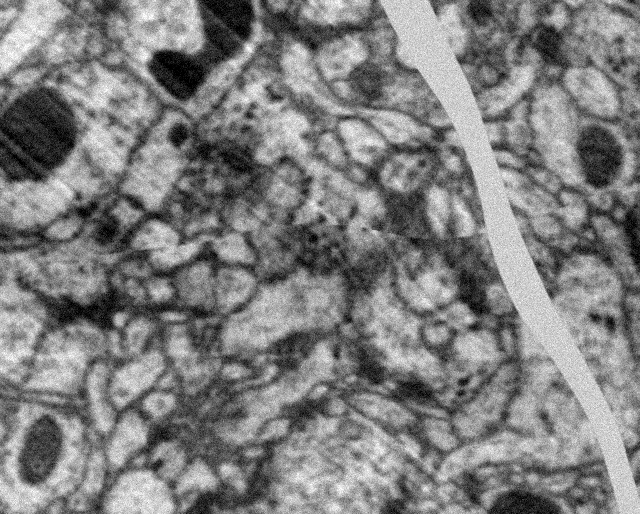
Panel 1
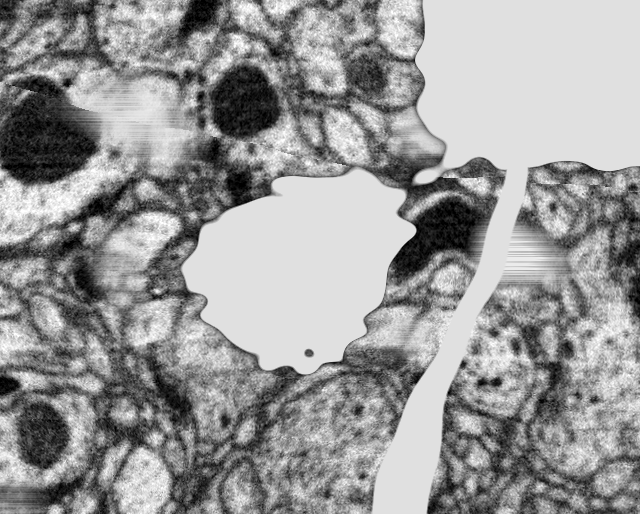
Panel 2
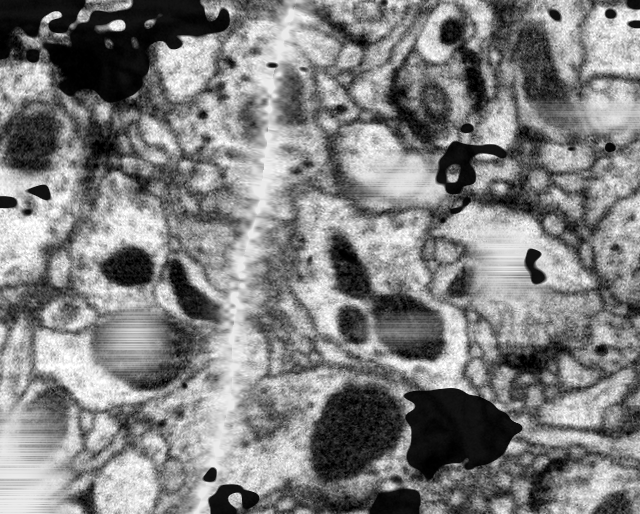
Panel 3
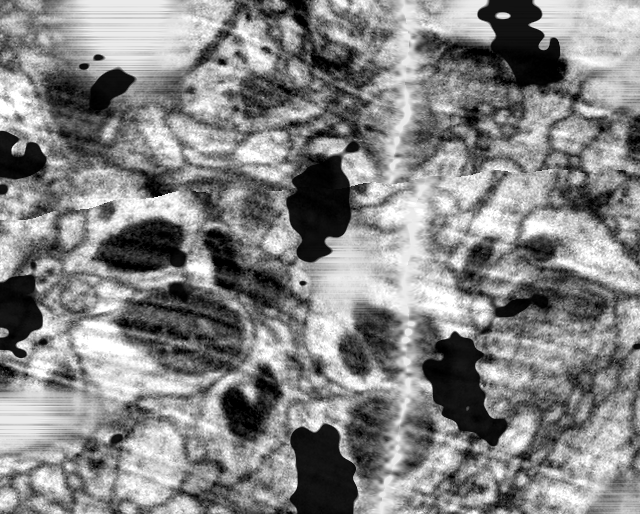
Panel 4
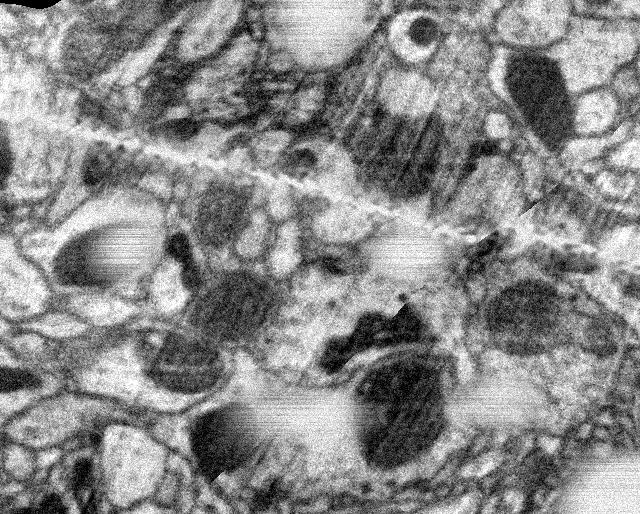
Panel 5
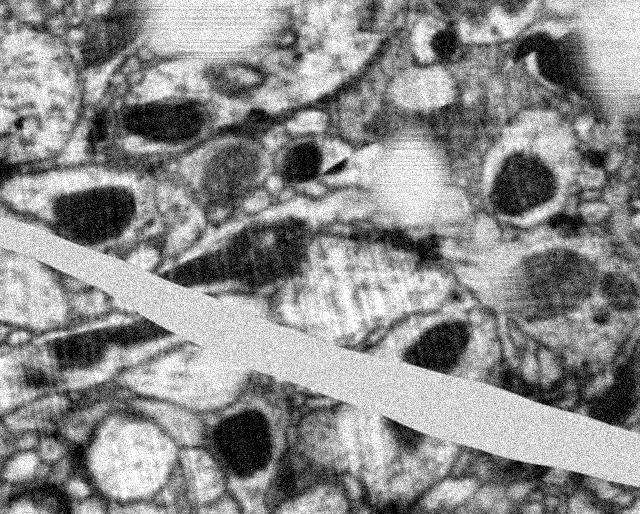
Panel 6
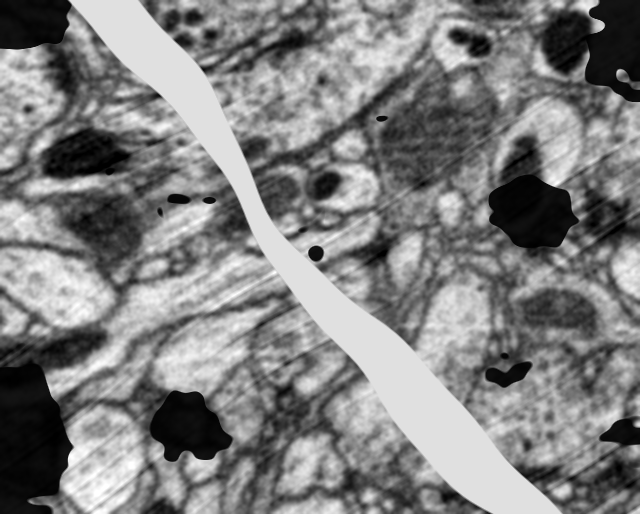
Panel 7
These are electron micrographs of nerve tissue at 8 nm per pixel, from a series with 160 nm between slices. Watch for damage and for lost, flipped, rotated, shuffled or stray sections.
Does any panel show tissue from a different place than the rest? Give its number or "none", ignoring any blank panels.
none

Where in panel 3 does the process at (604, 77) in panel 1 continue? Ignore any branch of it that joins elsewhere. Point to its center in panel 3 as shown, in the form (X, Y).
(608, 101)

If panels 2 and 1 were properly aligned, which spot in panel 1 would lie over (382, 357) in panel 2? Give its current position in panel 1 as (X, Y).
(361, 375)

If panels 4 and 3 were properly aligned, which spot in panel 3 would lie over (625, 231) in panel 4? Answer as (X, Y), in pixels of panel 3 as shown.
(616, 253)

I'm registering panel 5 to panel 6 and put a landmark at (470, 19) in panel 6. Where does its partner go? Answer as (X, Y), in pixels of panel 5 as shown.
(451, 17)

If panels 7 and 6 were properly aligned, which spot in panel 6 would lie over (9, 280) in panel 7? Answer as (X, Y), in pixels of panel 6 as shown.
(4, 289)

